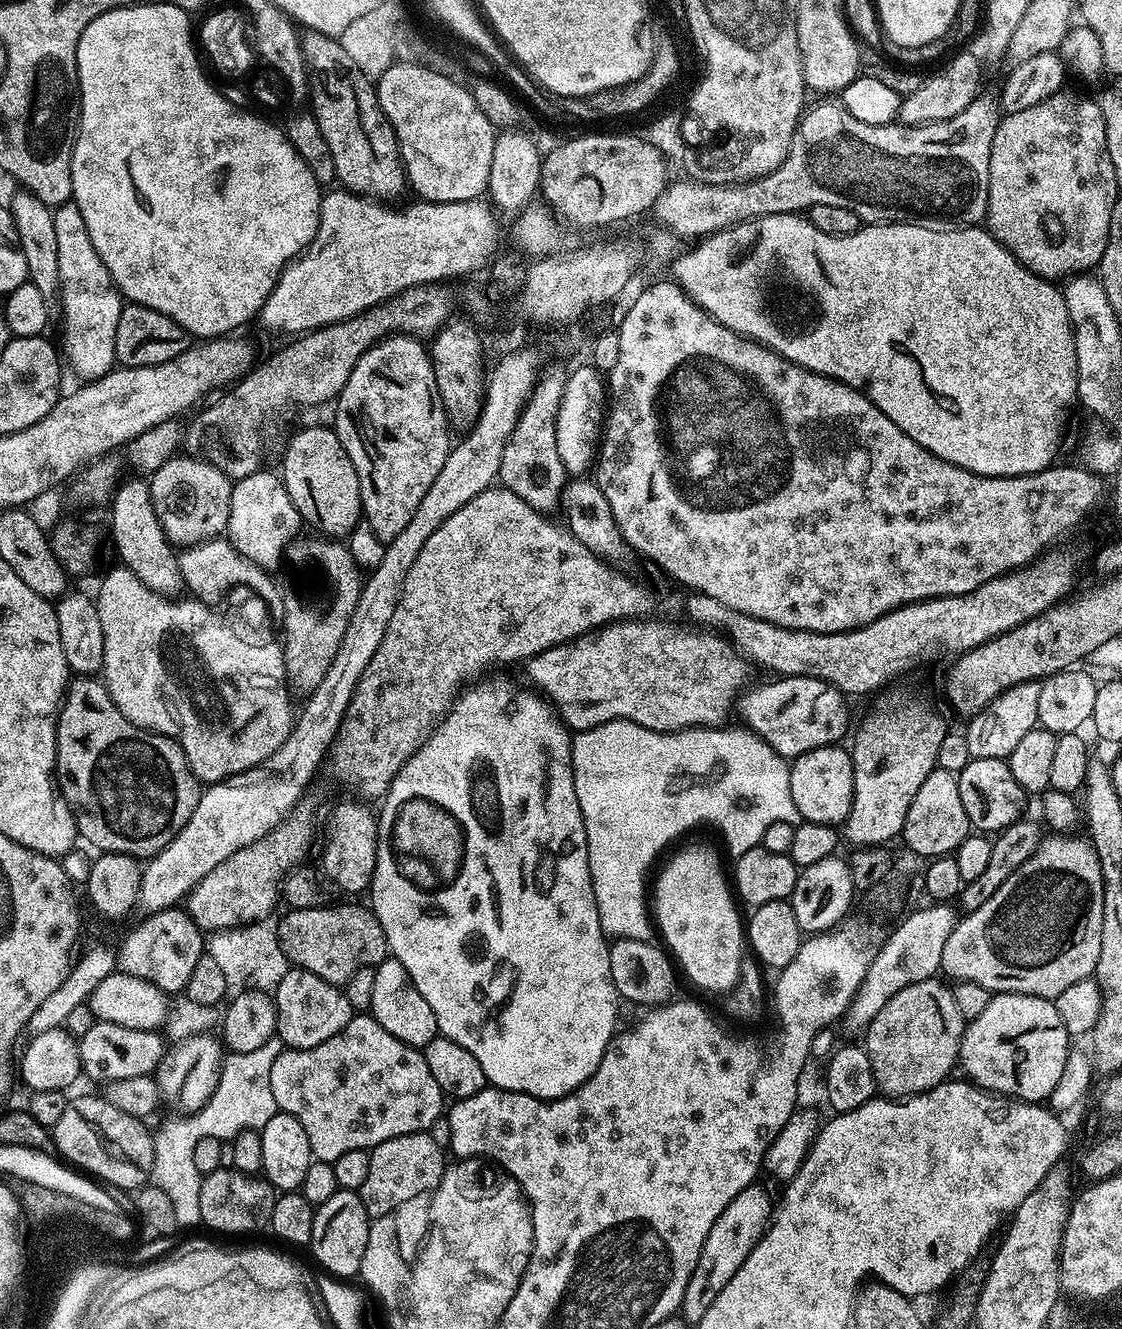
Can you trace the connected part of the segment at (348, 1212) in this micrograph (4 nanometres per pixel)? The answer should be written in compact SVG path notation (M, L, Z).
M338 1190L315 1209L310 1251L327 1275L337 1278L359 1277L362 1254L366 1254L366 1238L370 1238L372 1223L366 1206L362 1206L359 1191Z

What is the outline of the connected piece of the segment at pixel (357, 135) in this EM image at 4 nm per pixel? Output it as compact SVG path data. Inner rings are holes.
M305 31L302 36L302 51L306 71L310 77L310 111L322 129L322 138L334 154L336 180L347 191L380 202L392 202L395 196L406 192L404 163L390 122L376 97L371 79L346 54L339 39Z

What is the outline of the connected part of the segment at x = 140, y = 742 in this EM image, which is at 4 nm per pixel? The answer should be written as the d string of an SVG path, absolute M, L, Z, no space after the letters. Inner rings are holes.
M76 678L68 685L68 691L64 698L64 703L60 709L60 717L56 719L56 778L61 796L72 808L72 813L76 819L76 830L81 841L85 845L100 848L101 853L121 852L127 856L137 858L151 858L160 852L175 836L190 822L190 814L194 814L194 806L198 806L200 793L202 791L201 781L190 770L188 759L180 743L171 736L163 736L161 732L147 732L144 728L139 728L130 723L122 713L114 706L107 688L96 678Z

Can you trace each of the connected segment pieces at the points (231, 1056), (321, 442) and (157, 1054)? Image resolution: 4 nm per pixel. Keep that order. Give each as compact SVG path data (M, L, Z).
M275 1036L263 1043L258 1050L246 1052L227 1053L221 1061L218 1086L215 1087L214 1094L197 1112L185 1116L178 1116L176 1120L164 1123L153 1135L154 1162L151 1166L149 1176L151 1185L162 1190L173 1203L174 1216L179 1227L195 1226L200 1224L201 1210L199 1209L199 1195L201 1193L201 1182L203 1176L195 1169L194 1147L201 1138L217 1135L222 1140L235 1139L240 1132L255 1131L264 1128L266 1122L279 1111L277 1103L274 1101L274 1094L270 1088L270 1071L274 1058L285 1051L286 1045L282 1039Z
M304 428L288 444L284 452L284 472L282 471L284 489L290 494L290 502L298 510L301 521L320 532L325 532L328 538L347 538L362 520L362 493L359 490L358 475L350 457L343 449L338 434L331 428Z
M98 1022L86 1030L84 1036L79 1037L80 1066L85 1077L92 1080L107 1082L109 1080L125 1080L126 1078L138 1078L139 1076L152 1076L160 1059L164 1056L164 1040L159 1031L147 1032L146 1030L130 1030L126 1026L117 1024L105 1024Z

